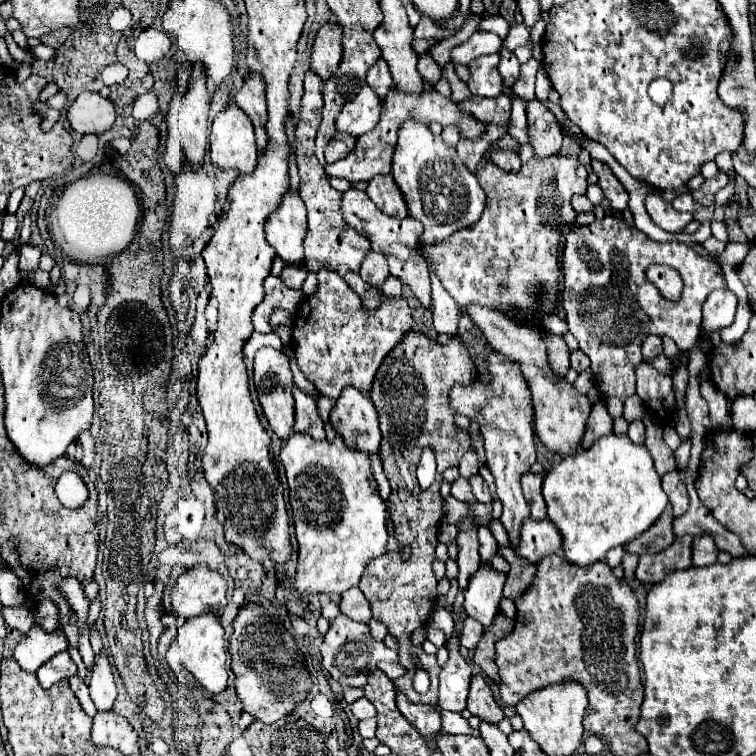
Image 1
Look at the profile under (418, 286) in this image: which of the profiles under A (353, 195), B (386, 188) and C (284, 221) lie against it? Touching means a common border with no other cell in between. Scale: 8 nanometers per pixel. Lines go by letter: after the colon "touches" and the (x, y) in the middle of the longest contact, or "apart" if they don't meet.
A: touches (400, 258)
B: apart
C: apart

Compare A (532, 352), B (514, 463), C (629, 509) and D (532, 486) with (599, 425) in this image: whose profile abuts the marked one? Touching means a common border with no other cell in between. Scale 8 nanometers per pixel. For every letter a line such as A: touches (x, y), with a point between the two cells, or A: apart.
A: touches (584, 427)
B: apart
C: touches (595, 441)
D: apart

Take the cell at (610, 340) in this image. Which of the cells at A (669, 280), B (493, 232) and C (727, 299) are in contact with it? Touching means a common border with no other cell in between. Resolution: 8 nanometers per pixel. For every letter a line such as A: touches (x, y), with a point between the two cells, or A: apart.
A: touches (657, 287)
B: touches (560, 269)
C: touches (704, 302)

